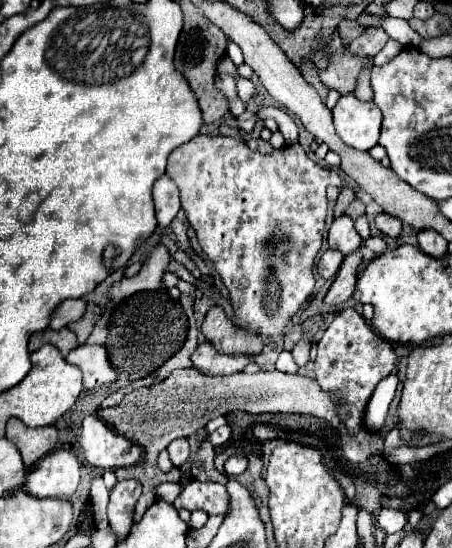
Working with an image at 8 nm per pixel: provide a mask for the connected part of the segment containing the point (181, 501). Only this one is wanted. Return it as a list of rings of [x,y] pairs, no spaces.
[[[190,481],[184,491],[174,501],[176,509],[196,511],[202,509],[208,515],[218,515],[230,511],[230,497],[224,485],[218,483],[198,483]]]

